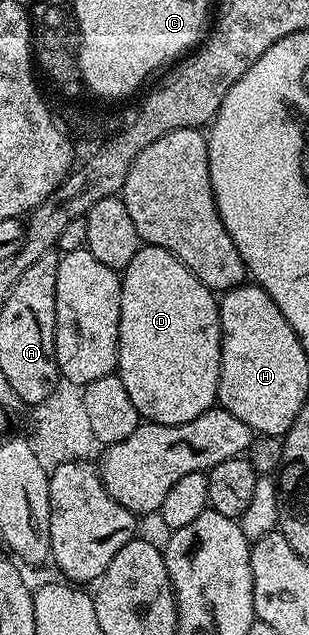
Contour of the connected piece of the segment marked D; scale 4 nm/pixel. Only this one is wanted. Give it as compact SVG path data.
M147 244L141 245L140 250L134 256L134 260L130 260L128 267L122 271L116 370L141 419L166 424L167 426L186 424L190 420L198 420L198 416L202 416L217 405L220 392L220 303L217 295L208 290L206 284L202 284L202 280L198 280L198 276L194 276L194 272L190 272L190 268L186 268L186 264L182 264L182 260L178 260L170 252L166 252L166 248Z

